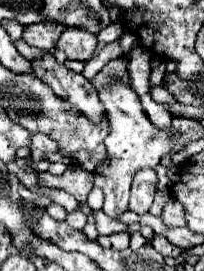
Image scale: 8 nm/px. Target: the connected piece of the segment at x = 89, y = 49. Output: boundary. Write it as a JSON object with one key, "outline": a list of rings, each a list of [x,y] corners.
{"outline":[[[65,30],[63,36],[71,36],[71,44],[63,42],[61,40],[57,42],[55,48],[61,48],[67,52],[67,56],[71,56],[71,60],[83,60],[87,62],[93,54],[95,54],[95,48],[97,48],[97,38],[85,30]]]}

